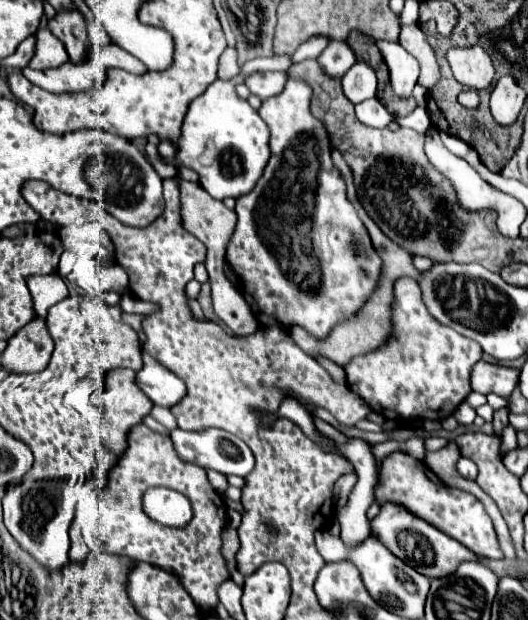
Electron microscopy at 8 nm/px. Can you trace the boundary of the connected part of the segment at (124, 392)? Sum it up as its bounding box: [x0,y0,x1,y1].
[100,369,152,453]

